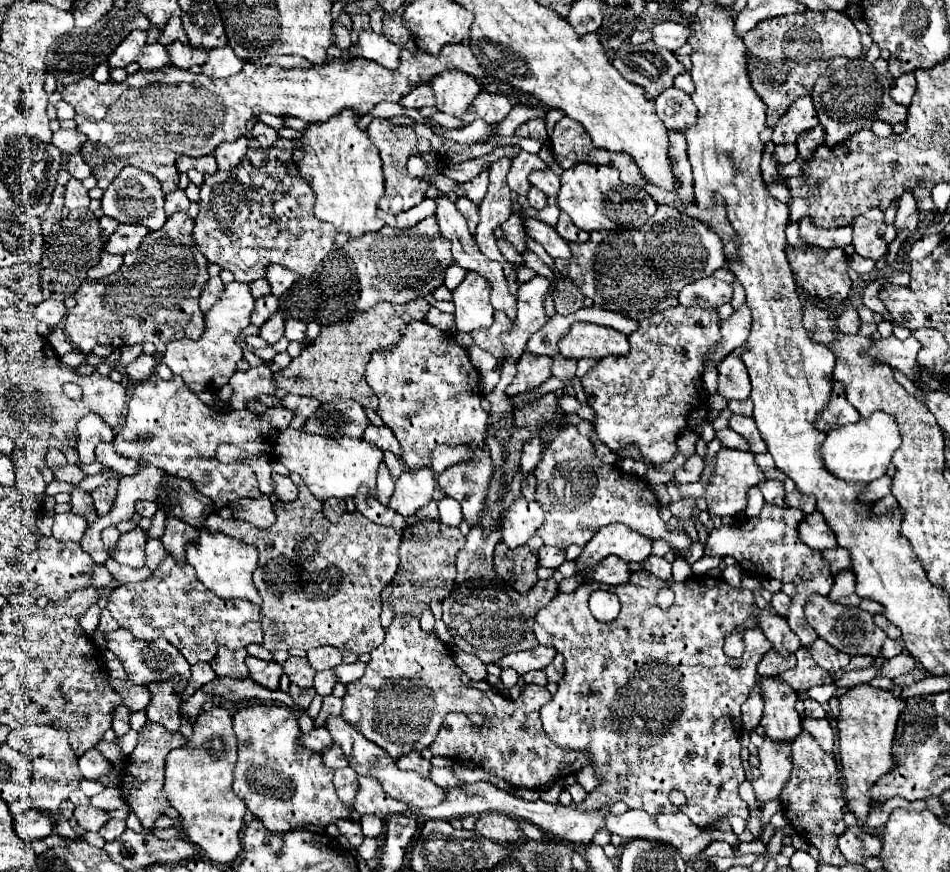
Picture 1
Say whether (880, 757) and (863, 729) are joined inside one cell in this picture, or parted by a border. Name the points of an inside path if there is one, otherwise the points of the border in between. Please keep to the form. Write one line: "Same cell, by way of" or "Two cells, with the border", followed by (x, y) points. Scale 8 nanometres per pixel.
Same cell, by way of (877, 741)

